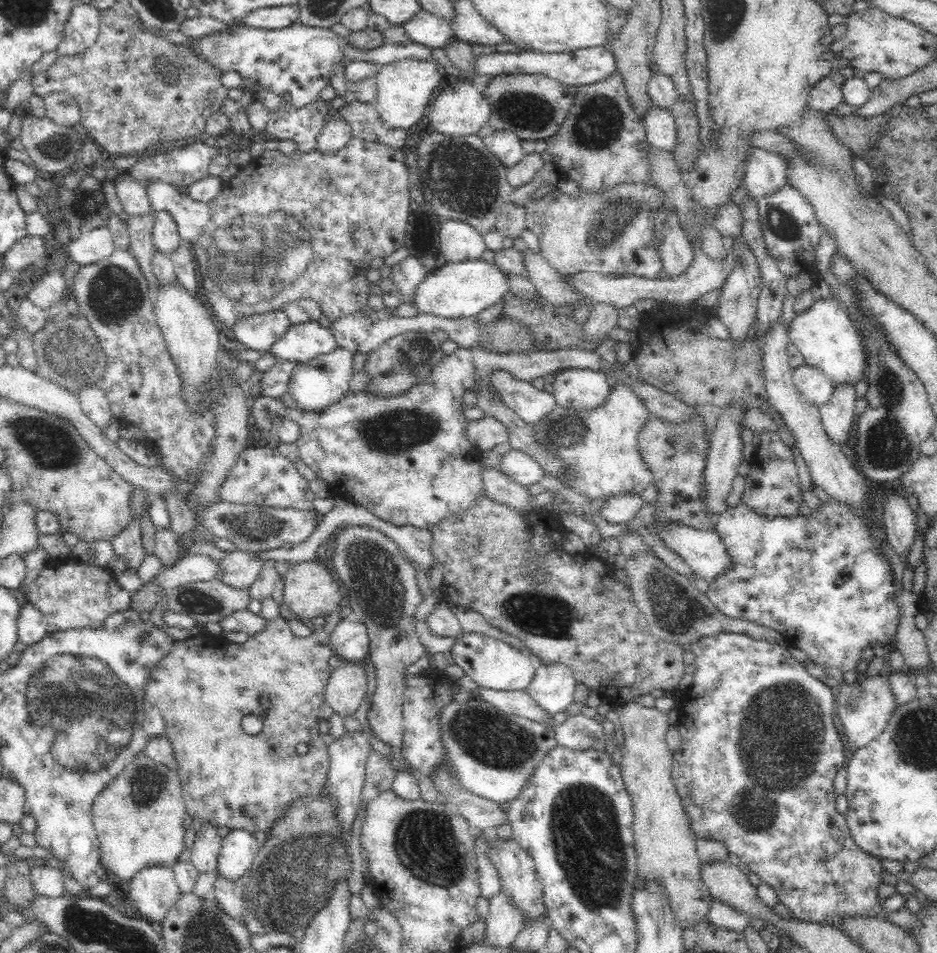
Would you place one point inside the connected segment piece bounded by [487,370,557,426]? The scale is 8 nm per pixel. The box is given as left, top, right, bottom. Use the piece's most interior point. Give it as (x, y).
(531, 404)

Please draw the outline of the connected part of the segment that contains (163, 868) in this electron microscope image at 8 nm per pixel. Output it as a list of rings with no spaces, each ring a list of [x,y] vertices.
[[[165,864],[142,868],[129,882],[131,904],[141,918],[158,925],[181,895],[174,871]]]

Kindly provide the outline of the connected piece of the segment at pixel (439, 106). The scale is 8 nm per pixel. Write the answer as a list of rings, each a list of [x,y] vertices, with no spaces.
[[[462,80],[446,88],[432,101],[430,124],[450,136],[476,135],[488,123],[491,107],[471,83]]]

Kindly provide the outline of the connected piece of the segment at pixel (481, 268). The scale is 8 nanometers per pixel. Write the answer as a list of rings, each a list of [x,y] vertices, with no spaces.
[[[467,260],[462,262],[447,262],[438,269],[427,272],[426,278],[418,284],[414,292],[412,305],[420,314],[434,314],[441,318],[476,317],[485,308],[500,302],[504,294],[508,294],[510,283],[506,273],[486,260]]]

